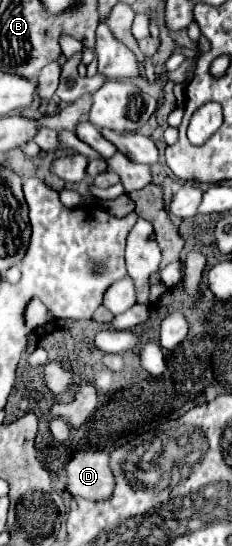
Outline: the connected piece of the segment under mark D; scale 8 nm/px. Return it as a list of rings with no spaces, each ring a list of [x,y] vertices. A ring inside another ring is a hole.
[[[79,451],[67,465],[67,491],[83,499],[105,501],[111,497],[115,479],[109,467],[109,453]]]

